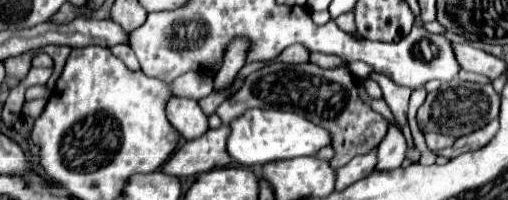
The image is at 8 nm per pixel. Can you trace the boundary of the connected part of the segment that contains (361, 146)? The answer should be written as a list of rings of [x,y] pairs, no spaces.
[[[271,63],[255,73],[251,73],[243,87],[235,93],[235,97],[223,101],[217,109],[217,115],[225,125],[241,117],[245,109],[285,109],[295,111],[315,125],[321,125],[331,131],[331,147],[335,149],[335,157],[331,159],[331,167],[339,169],[347,161],[351,161],[357,155],[365,155],[373,151],[385,137],[389,123],[371,109],[369,103],[365,103],[359,97],[357,81],[347,65],[335,67],[335,69],[321,69],[313,63],[301,63],[301,65],[285,65],[285,63]]]

